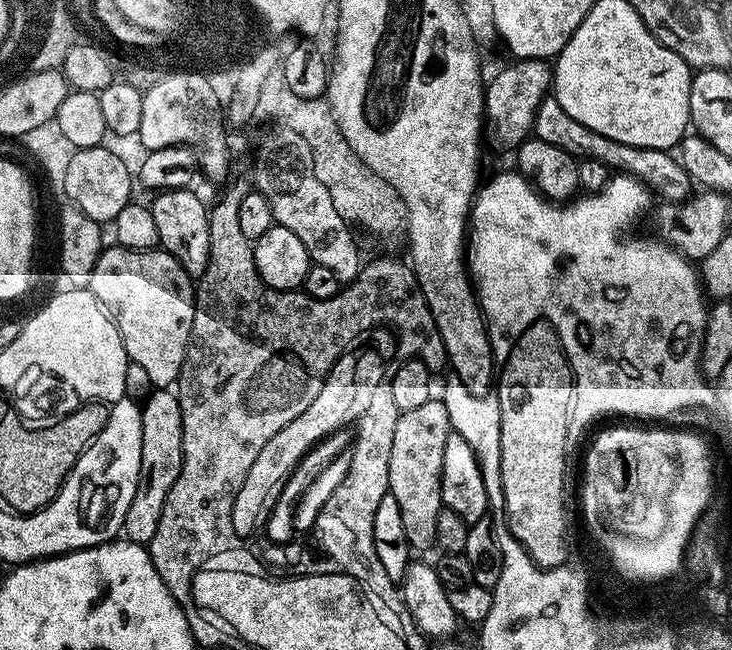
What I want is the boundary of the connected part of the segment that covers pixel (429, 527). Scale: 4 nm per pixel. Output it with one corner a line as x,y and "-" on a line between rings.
433,398
414,410
406,410
395,417
397,425
394,446
390,451
388,495
398,502
402,513
402,527
406,530
409,549
432,548
436,542
434,529
438,527
438,514
442,502
442,454
446,438
452,433
450,414
446,414
443,399

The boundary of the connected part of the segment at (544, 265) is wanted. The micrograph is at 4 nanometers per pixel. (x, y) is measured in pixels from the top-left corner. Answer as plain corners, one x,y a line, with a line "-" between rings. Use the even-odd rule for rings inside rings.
519,171
500,172
493,180
485,179
479,185
476,198
472,202
472,211
468,217
466,229
466,271
474,285
474,291
480,301
480,310
484,314
484,323
488,330
490,346
504,344
508,348
509,342
517,340
522,330
530,327
528,316
537,320
546,320
556,326
556,333
562,344
568,344
568,351
572,352
570,360
576,360
574,372
580,368
580,377
584,384
595,380
624,380
624,388
612,388
612,384
600,384
600,392
592,392
592,396
604,396
604,404
592,404
596,412
602,412
606,417
613,416
645,416
648,422
660,422
663,416
672,416
675,412
684,412
687,408
704,408
716,404
715,387
706,379
700,370
700,351
704,341
704,327
708,325
709,305
704,304
706,293
700,279
697,265
687,260
680,252
675,252
668,243
659,239
628,240
628,231
632,224
636,224
644,216
648,207
653,207
653,193
641,180
627,174
609,175
608,181
591,194
580,194
575,198
560,203
549,200
547,196
540,195
532,186
532,182

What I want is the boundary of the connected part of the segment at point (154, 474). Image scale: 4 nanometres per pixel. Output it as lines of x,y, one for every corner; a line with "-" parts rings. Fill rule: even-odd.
156,390
142,404
142,462
140,463
140,481
134,494
134,502
130,502
130,510
126,510
123,535
134,544
147,546
158,530
158,518
162,518
162,506
166,506
166,494
170,494
170,486
178,478
182,470
182,410
175,391

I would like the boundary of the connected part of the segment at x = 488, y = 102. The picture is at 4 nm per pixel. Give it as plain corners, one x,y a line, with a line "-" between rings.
548,60
511,61
492,81
487,81
484,90
484,115
489,129
496,131
492,144
496,148
515,150
523,140
533,135
538,106
554,88
554,68

